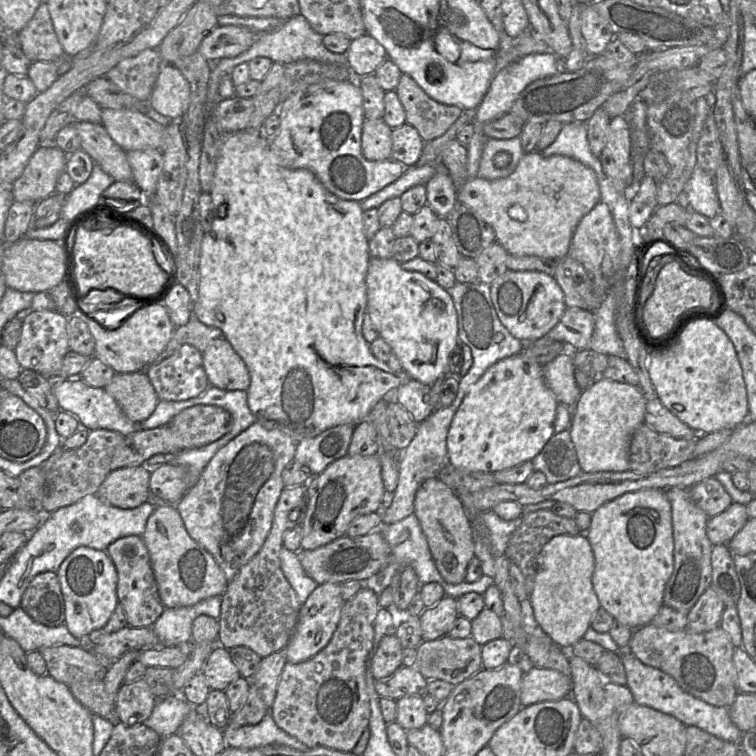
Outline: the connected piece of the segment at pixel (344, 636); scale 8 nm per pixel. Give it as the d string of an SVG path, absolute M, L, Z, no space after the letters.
M362 586L353 598L344 602L339 623L328 644L310 659L300 663L287 662L283 667L277 684L276 696L269 712L280 729L305 744L309 749L322 746L341 752L352 752L363 731L368 727L371 711L365 682L365 661L373 647L374 623L379 608L378 595L368 587Z

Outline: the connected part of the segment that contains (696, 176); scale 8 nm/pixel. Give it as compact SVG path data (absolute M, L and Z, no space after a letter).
M696 166L690 179L685 185L689 207L692 211L713 218L720 214L720 202L718 199L715 177Z

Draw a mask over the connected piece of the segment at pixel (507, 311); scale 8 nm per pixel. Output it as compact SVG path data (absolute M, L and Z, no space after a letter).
M507 270L490 284L490 295L501 323L512 336L525 343L544 337L558 324L567 308L556 279L538 271Z

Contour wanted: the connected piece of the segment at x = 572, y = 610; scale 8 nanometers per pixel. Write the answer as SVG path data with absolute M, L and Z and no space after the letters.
M557 535L551 538L537 557L534 588L529 595L536 621L559 647L569 651L584 637L600 608L593 589L594 554L587 538Z

